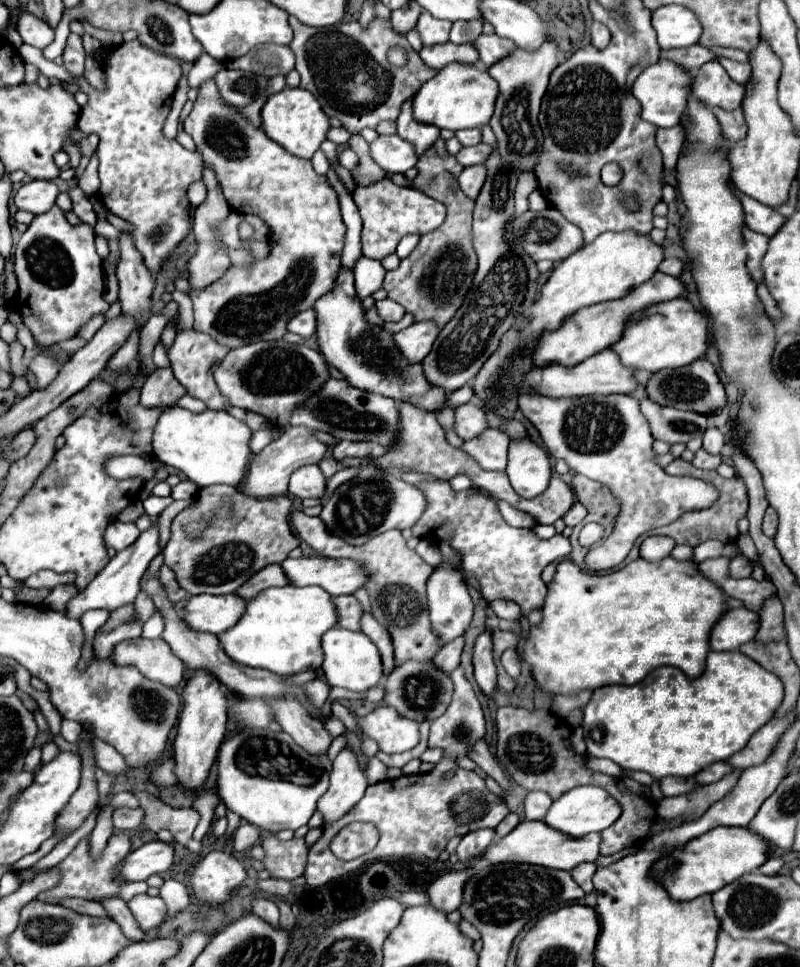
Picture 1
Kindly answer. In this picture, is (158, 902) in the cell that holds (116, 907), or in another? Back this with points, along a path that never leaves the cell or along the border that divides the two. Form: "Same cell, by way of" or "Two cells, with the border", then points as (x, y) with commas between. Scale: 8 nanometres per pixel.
Two cells, with the border (128, 903), (128, 907), (132, 910), (138, 925), (146, 932)

